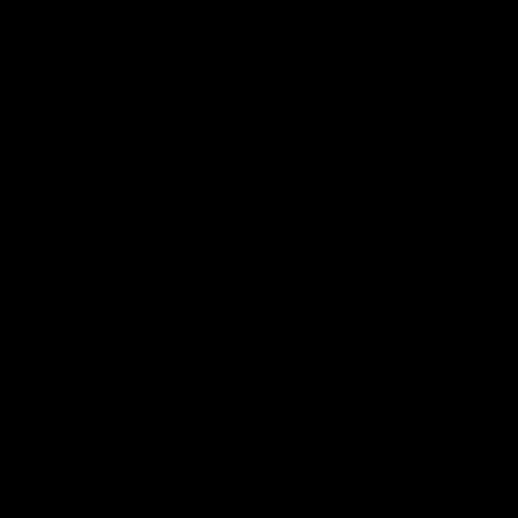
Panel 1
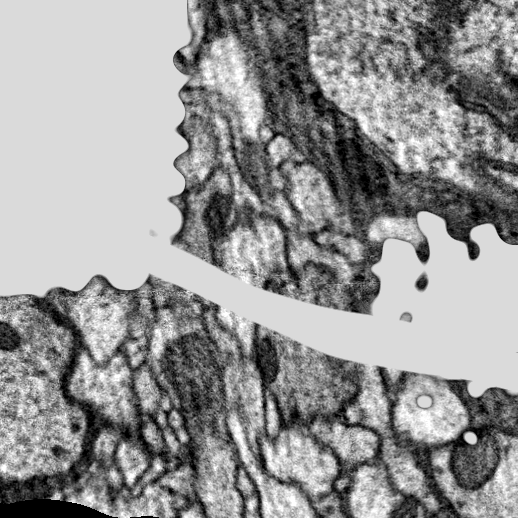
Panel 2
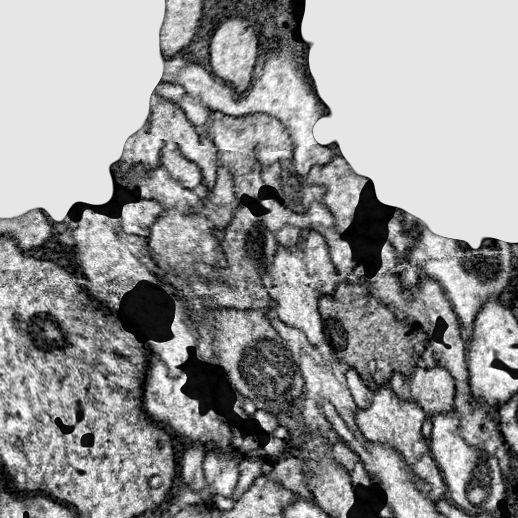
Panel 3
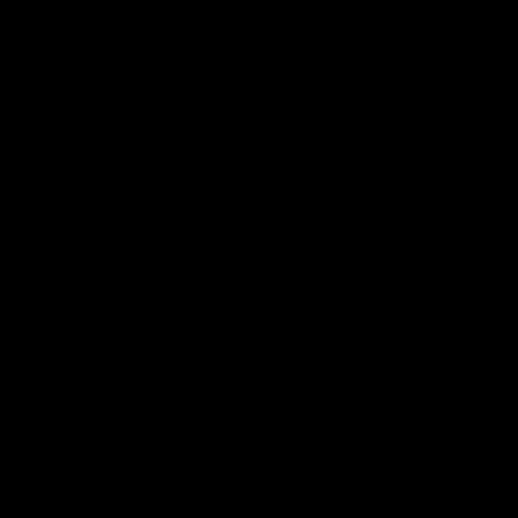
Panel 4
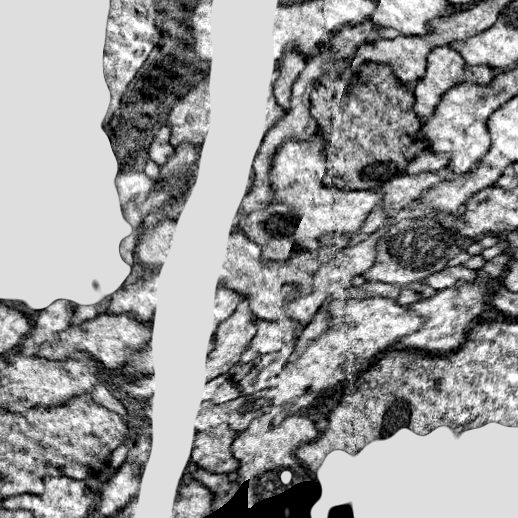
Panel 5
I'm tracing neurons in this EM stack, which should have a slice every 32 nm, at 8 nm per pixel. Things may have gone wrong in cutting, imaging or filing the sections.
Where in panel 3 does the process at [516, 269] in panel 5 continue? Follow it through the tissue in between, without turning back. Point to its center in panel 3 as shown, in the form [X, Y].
[220, 472]

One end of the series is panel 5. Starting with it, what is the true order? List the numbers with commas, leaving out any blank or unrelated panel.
5, 2, 3

